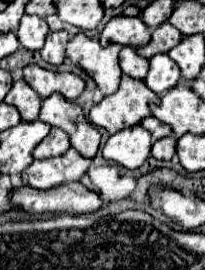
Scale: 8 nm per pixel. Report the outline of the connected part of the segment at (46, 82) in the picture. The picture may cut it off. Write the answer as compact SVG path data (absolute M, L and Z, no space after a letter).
M30 64L24 68L24 80L28 86L32 86L42 98L48 98L52 94L64 96L68 102L74 102L80 92L84 90L84 80L68 74L68 72L52 72L44 70L36 64Z

